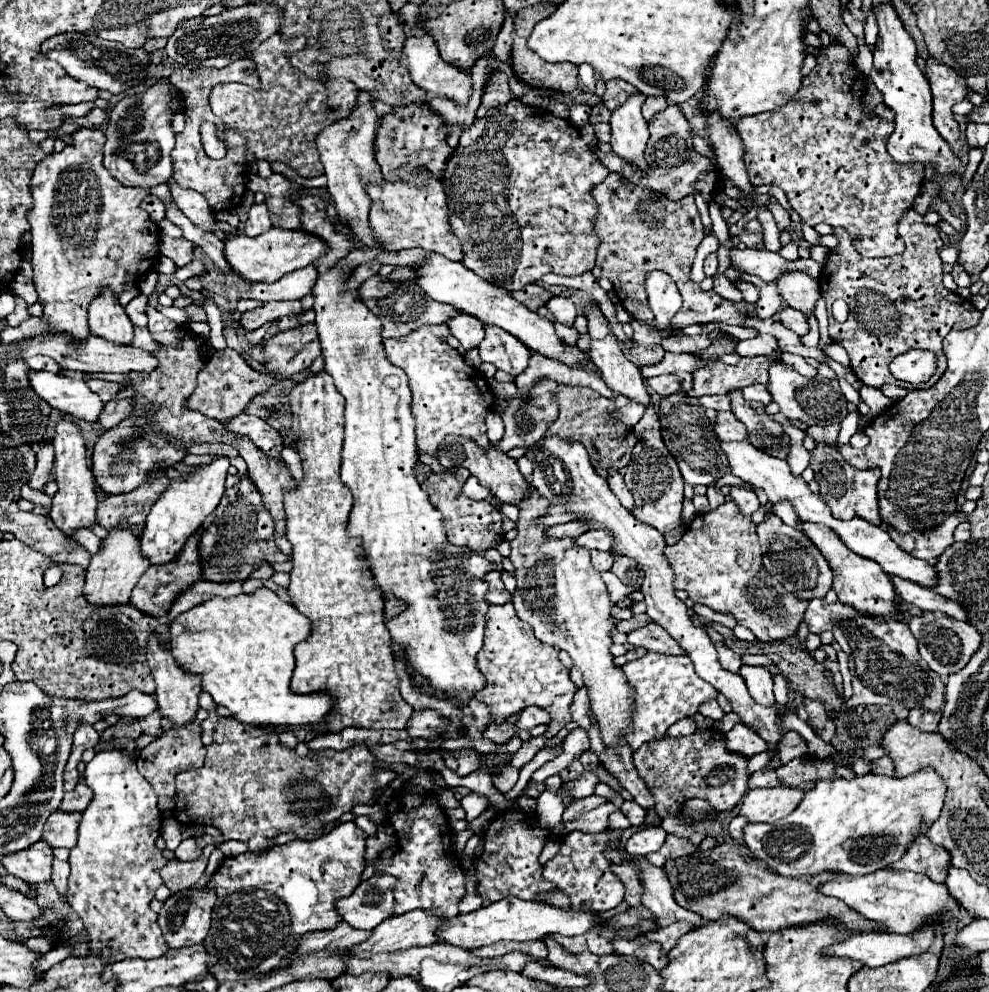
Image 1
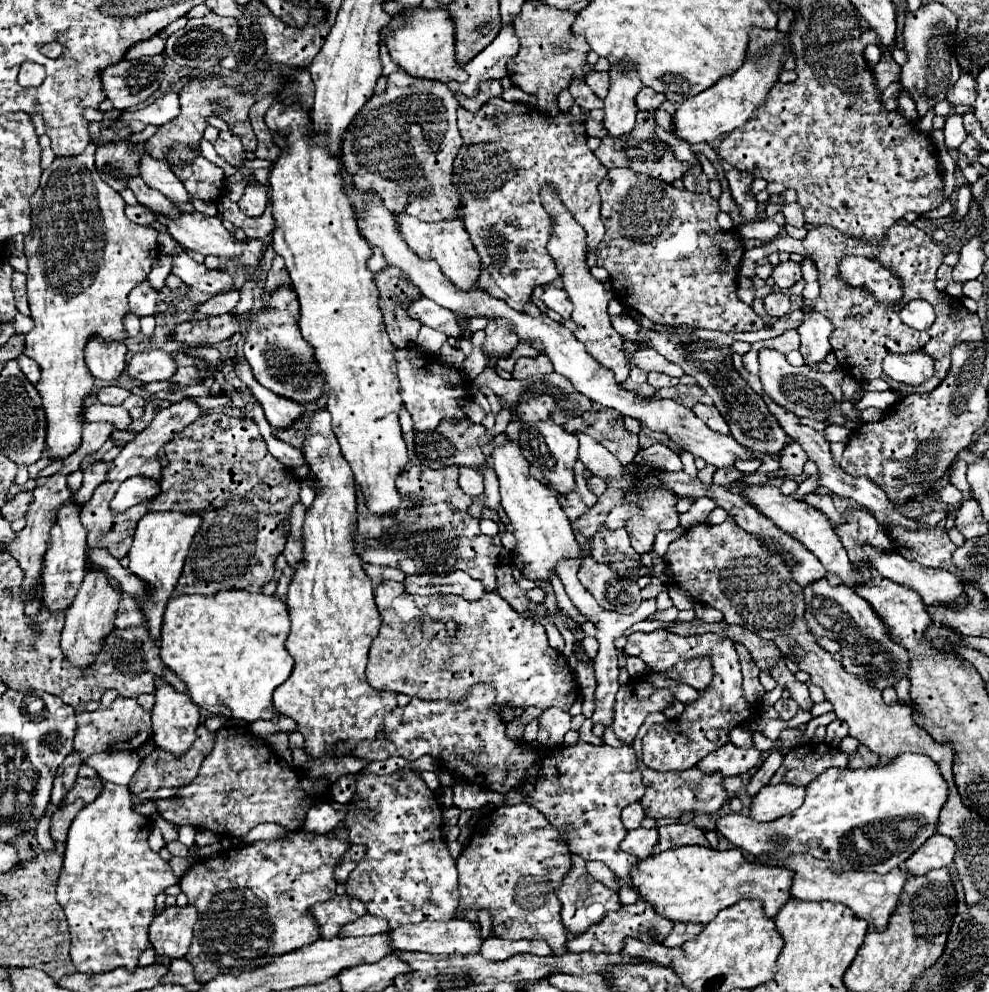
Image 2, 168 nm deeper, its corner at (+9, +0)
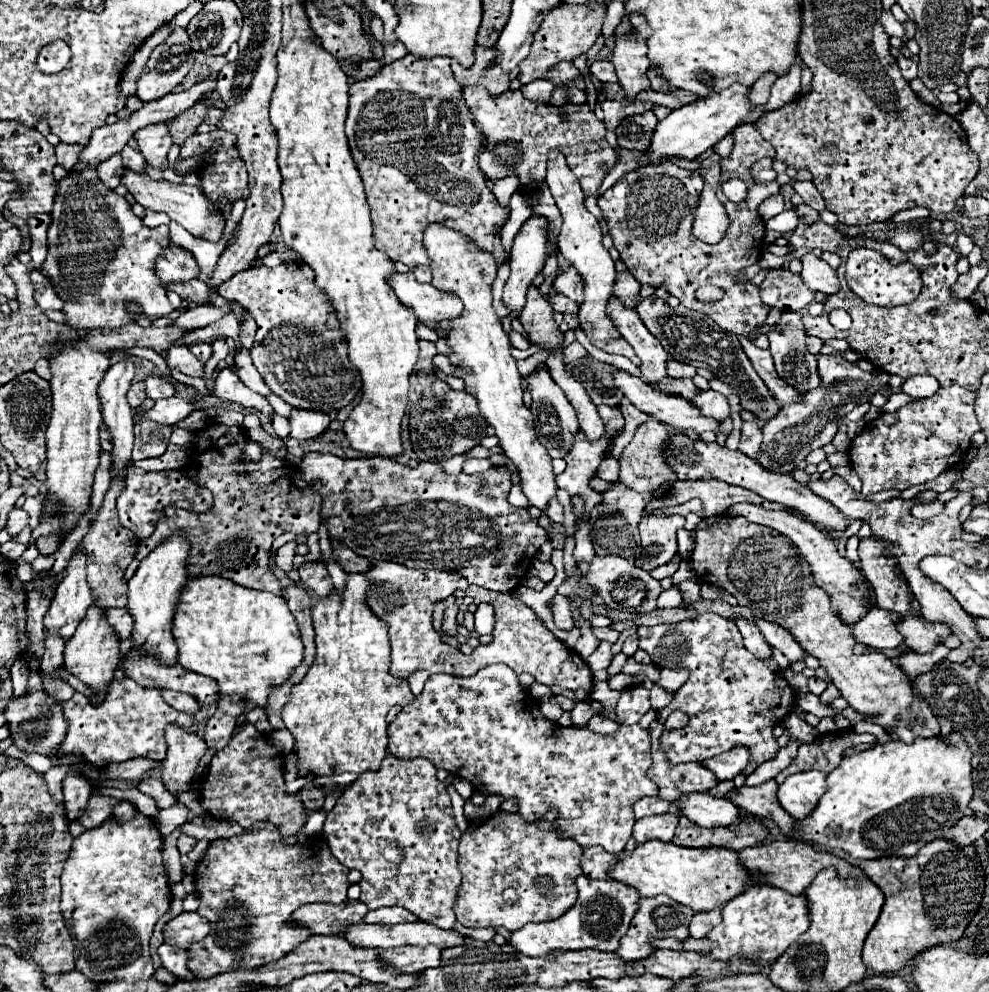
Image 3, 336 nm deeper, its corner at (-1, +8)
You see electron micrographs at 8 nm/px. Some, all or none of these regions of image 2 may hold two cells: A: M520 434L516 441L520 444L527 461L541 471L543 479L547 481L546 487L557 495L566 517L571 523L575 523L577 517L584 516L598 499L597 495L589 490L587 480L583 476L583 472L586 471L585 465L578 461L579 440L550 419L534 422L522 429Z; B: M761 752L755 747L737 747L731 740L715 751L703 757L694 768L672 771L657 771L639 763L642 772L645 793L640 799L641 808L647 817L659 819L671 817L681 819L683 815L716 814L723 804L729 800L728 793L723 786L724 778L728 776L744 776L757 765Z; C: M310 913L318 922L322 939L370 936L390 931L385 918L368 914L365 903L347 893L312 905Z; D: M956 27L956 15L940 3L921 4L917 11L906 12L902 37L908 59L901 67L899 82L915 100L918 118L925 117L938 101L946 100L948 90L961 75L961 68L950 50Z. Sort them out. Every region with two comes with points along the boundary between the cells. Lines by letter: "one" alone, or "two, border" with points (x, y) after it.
A: two, border (577, 460), (573, 466), (573, 480), (575, 484), (573, 489), (557, 495)
B: two, border (698, 764), (704, 772), (718, 771), (724, 777)
C: two, border (367, 914), (346, 923), (338, 931), (338, 935)
D: one

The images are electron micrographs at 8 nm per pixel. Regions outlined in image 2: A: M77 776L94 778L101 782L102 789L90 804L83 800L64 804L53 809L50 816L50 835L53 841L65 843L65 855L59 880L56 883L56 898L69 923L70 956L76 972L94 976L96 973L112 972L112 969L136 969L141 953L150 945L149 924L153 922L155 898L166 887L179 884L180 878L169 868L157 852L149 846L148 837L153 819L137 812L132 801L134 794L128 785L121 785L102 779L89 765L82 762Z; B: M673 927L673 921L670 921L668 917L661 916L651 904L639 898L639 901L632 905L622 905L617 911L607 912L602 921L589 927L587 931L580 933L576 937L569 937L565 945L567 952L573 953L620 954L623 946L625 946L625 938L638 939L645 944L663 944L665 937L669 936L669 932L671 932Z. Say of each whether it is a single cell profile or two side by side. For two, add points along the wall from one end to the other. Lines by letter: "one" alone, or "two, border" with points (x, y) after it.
A: two, border (85, 803), (72, 818), (68, 826), (65, 843)
B: one

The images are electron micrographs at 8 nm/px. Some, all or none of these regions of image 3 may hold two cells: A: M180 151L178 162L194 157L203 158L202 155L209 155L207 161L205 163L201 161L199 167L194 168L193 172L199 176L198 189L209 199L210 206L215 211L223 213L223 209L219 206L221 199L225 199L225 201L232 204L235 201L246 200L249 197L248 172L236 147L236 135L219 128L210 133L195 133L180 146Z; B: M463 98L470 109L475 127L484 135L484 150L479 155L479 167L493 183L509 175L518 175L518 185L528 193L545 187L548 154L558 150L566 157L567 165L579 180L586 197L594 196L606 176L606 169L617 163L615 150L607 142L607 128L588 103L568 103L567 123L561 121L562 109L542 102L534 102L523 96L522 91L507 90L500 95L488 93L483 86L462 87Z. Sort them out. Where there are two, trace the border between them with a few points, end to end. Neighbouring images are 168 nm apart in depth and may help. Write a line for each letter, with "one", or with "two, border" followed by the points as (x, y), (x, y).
A: one
B: one

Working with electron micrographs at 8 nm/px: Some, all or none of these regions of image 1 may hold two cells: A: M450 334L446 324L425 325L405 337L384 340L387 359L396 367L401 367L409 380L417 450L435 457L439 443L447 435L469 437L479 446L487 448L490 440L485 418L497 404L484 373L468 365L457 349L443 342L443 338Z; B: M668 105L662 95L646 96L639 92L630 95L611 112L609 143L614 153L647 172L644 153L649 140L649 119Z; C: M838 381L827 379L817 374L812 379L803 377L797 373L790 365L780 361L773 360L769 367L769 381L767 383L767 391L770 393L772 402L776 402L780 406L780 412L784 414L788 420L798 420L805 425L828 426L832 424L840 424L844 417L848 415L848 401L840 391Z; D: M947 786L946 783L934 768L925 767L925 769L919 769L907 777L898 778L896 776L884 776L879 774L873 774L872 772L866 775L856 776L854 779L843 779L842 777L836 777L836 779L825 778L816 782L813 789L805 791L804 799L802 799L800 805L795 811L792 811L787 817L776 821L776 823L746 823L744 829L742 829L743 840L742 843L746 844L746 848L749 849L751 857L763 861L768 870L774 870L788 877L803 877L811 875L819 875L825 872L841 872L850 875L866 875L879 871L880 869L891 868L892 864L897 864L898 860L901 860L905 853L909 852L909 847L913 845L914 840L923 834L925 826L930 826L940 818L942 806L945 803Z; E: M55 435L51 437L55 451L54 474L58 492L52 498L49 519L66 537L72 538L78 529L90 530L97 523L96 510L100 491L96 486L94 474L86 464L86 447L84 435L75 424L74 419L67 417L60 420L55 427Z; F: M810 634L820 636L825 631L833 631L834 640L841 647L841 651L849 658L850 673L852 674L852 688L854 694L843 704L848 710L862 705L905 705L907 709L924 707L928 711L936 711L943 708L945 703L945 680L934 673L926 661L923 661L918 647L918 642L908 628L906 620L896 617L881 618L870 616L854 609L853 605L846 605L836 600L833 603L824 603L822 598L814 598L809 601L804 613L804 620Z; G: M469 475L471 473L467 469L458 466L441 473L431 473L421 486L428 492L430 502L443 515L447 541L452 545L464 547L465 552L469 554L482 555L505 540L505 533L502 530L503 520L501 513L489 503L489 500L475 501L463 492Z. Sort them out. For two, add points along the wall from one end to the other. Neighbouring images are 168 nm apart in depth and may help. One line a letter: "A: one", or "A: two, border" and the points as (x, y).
A: one
B: two, border (647, 96), (640, 109), (648, 122)
C: one
D: one
E: one
F: one
G: one

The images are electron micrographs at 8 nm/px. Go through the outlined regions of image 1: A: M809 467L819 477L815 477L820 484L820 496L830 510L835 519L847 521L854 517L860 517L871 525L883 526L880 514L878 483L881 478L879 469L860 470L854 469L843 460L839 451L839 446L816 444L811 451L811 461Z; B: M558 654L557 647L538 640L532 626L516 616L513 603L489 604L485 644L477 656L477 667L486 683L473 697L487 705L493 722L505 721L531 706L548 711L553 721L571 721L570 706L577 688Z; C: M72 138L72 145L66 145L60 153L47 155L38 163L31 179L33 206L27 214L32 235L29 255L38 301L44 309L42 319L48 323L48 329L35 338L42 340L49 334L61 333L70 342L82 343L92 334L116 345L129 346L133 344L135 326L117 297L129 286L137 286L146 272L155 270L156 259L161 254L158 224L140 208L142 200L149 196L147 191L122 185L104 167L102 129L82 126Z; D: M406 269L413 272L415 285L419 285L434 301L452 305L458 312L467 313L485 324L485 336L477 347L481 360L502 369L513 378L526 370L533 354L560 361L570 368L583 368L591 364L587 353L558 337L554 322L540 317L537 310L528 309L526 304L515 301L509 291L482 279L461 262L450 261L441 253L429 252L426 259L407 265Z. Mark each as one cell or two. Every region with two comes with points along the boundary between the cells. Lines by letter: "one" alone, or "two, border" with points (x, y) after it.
A: one
B: one
C: two, border (116, 297), (108, 290), (104, 290), (88, 305), (86, 321), (90, 333)
D: two, border (485, 324), (494, 324), (503, 328), (519, 340), (532, 354)

